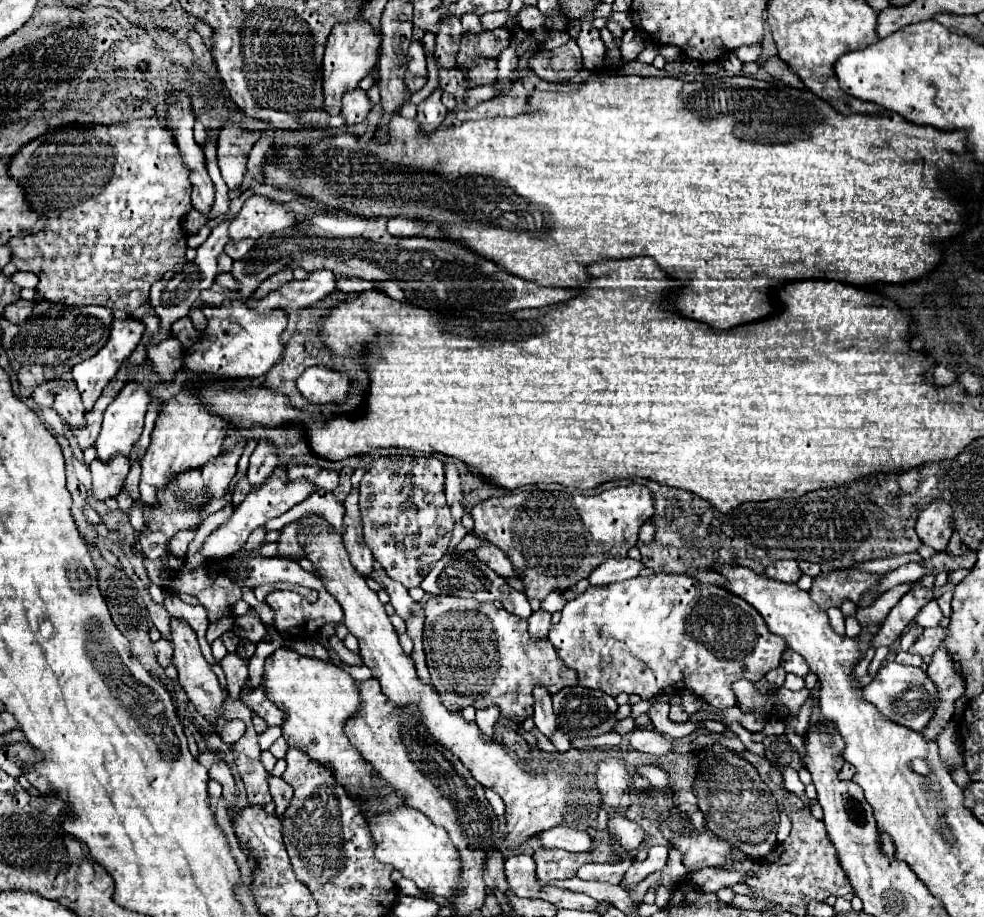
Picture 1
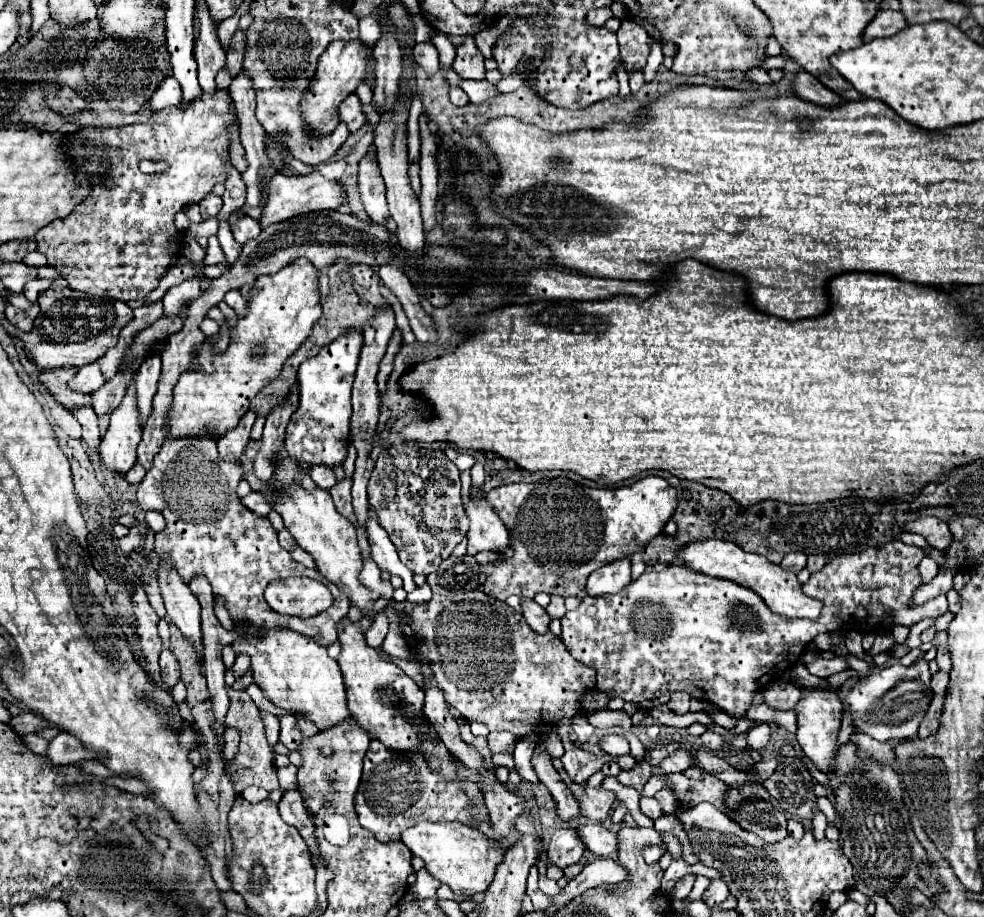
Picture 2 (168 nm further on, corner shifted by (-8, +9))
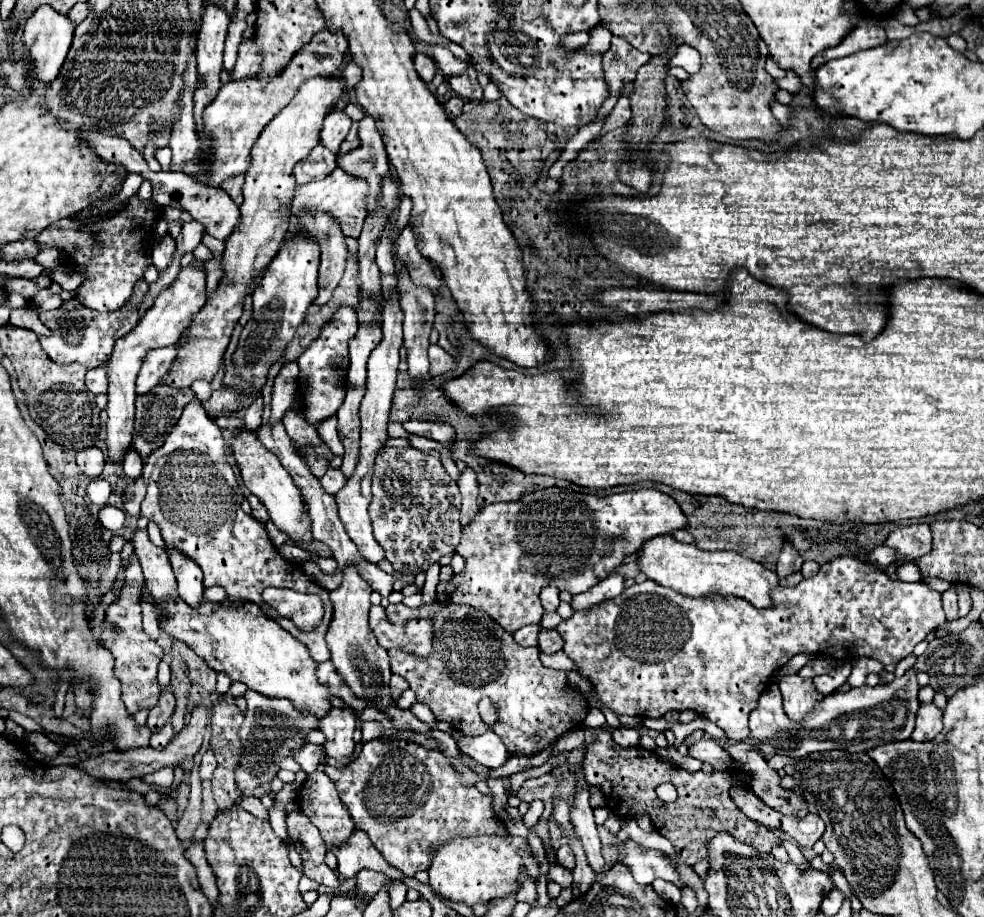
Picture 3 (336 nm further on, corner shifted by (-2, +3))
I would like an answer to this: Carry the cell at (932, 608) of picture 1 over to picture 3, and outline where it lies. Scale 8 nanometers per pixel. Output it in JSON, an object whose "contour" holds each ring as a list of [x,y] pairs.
{"contour":[[[838,557],[838,559],[832,559],[832,561],[828,561],[826,565],[820,567],[820,573],[818,575],[800,581],[796,587],[782,587],[780,585],[772,590],[770,596],[773,601],[770,609],[756,609],[748,601],[738,599],[738,597],[732,597],[732,595],[728,595],[728,597],[720,597],[720,595],[684,597],[678,591],[672,591],[672,589],[662,587],[662,585],[658,585],[658,583],[654,583],[654,581],[648,579],[644,583],[636,583],[636,585],[624,589],[622,595],[618,595],[614,599],[608,599],[608,601],[604,601],[600,605],[590,607],[588,611],[574,613],[570,619],[566,619],[566,621],[560,623],[558,633],[566,641],[564,643],[564,653],[576,663],[576,667],[584,675],[588,675],[588,679],[596,687],[596,697],[608,709],[612,709],[614,713],[618,713],[618,715],[640,715],[640,717],[664,717],[668,711],[686,711],[686,709],[690,709],[690,711],[696,711],[698,715],[710,719],[720,729],[724,729],[724,733],[726,733],[728,739],[732,739],[732,741],[744,741],[750,735],[748,715],[756,709],[758,699],[760,699],[760,695],[764,691],[764,685],[770,685],[770,681],[776,675],[776,671],[782,669],[794,655],[798,655],[798,653],[830,655],[830,657],[834,657],[838,661],[842,661],[842,659],[852,661],[852,659],[858,659],[858,657],[870,657],[870,659],[880,661],[882,665],[890,665],[890,663],[898,663],[900,659],[908,657],[912,653],[912,649],[920,641],[924,641],[924,637],[930,631],[934,631],[934,629],[938,629],[940,625],[946,623],[946,615],[944,615],[944,609],[942,609],[942,597],[940,597],[940,593],[932,591],[924,583],[892,581],[886,575],[886,571],[874,569],[872,565],[868,565],[864,561],[858,561],[856,557]]]}

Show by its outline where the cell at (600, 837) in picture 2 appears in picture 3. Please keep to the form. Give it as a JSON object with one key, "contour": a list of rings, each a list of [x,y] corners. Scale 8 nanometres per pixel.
{"contour":[[[628,841],[628,843],[620,843],[618,847],[622,847],[626,851],[626,855],[622,857],[622,861],[630,867],[634,879],[640,885],[652,885],[654,879],[664,879],[672,885],[676,885],[678,889],[684,889],[686,883],[680,879],[674,863],[660,851],[644,851],[638,843]]]}

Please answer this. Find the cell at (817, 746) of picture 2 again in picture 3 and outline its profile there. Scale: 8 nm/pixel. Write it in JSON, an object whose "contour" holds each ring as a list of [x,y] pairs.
{"contour":[[[800,675],[782,677],[778,683],[782,697],[784,697],[784,711],[792,721],[802,721],[812,707],[824,699],[822,693],[816,691],[812,679],[802,679]]]}

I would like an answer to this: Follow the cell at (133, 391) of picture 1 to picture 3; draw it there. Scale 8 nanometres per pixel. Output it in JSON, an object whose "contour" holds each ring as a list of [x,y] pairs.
{"contour":[[[178,345],[148,351],[148,357],[144,357],[142,369],[136,379],[136,393],[138,395],[148,393],[152,387],[156,387],[156,383],[160,383],[164,379],[172,361],[176,359],[176,351],[178,351]]]}

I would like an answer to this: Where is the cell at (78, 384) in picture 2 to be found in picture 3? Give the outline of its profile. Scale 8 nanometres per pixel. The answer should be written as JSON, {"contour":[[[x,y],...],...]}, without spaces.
{"contour":[[[102,365],[102,367],[90,369],[90,371],[86,373],[86,387],[88,387],[88,391],[92,391],[94,395],[106,393],[106,389],[108,389],[108,377],[106,377],[106,371],[108,371],[108,367]]]}

